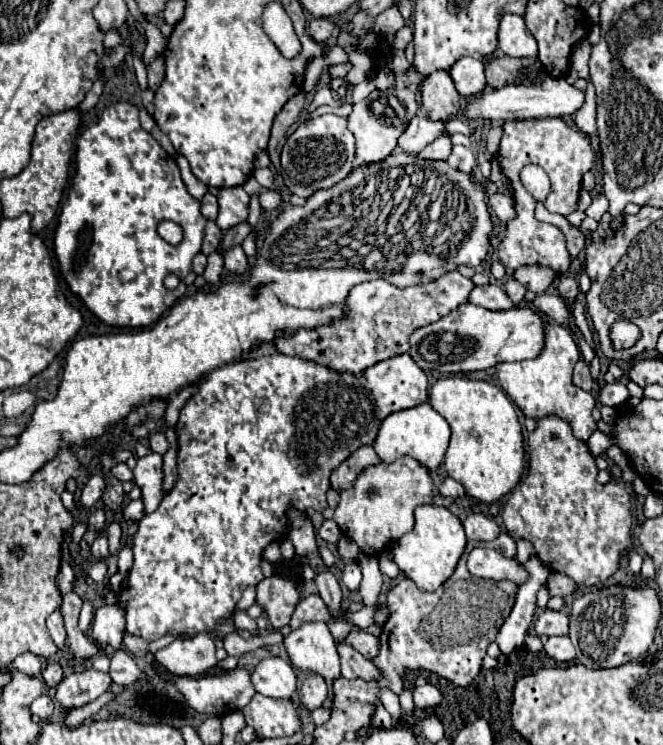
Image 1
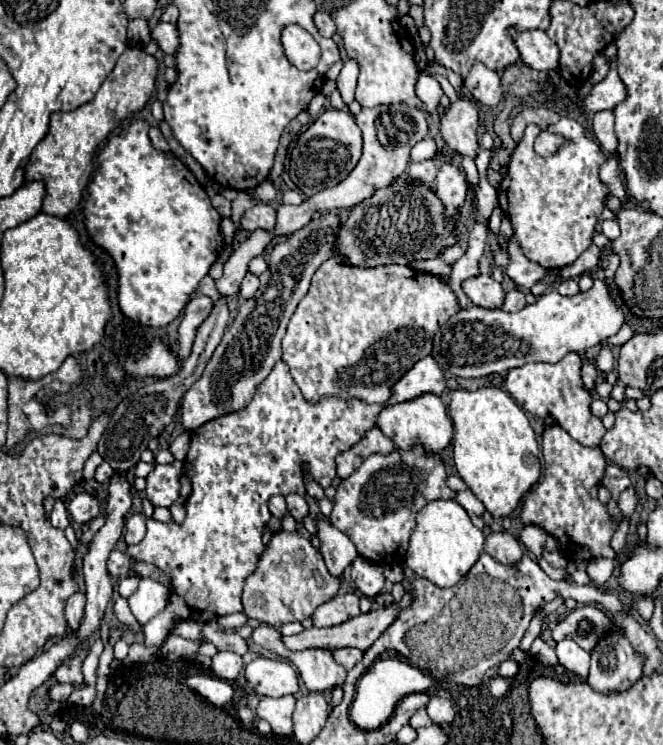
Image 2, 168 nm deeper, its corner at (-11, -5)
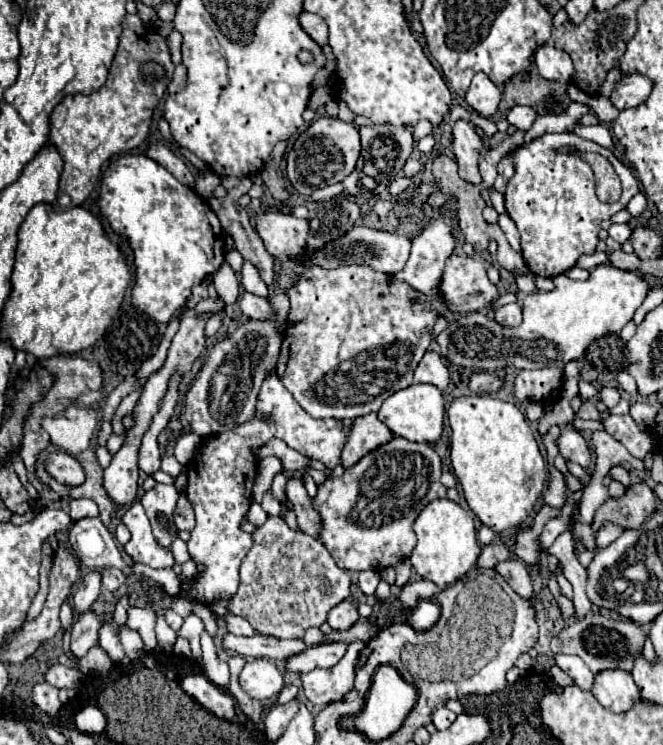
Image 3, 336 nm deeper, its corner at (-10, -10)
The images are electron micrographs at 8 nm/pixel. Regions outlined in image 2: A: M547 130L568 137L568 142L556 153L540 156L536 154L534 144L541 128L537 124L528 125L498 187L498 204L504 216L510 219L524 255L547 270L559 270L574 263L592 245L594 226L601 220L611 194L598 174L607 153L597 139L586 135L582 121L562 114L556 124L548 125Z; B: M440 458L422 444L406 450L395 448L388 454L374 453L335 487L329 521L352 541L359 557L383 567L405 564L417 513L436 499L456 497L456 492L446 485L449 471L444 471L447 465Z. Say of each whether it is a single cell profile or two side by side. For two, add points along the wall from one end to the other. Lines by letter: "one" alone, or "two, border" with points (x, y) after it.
A: one
B: one

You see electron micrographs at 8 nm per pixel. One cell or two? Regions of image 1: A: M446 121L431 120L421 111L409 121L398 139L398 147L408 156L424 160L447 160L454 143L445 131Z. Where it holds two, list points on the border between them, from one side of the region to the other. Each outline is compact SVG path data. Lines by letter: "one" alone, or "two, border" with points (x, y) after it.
A: two, border (445, 133), (433, 139), (417, 156)

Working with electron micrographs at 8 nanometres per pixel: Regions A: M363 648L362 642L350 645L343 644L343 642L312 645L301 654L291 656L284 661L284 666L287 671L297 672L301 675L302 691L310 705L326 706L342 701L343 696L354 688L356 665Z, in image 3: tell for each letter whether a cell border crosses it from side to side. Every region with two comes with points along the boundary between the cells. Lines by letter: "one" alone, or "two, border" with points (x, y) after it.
A: two, border (348, 645), (346, 652), (334, 665), (324, 668), (315, 667), (300, 674)

